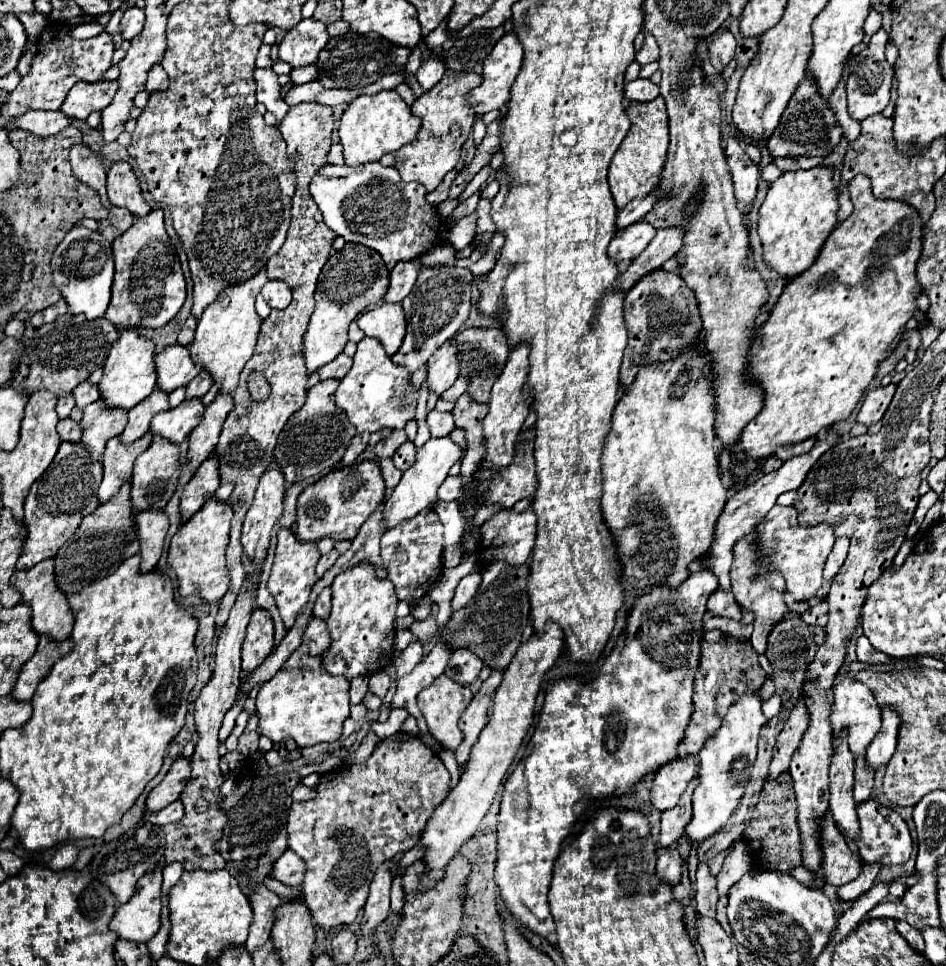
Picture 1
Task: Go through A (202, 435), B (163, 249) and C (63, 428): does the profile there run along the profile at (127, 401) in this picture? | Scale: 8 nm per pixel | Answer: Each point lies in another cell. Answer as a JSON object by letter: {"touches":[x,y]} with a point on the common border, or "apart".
{"A":"apart","B":{"touches":[128,328]},"C":"apart"}

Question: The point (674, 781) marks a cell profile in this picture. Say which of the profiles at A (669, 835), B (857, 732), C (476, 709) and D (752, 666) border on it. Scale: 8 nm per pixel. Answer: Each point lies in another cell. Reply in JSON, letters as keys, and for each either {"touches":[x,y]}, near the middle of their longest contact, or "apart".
{"A":{"touches":[678,800]},"B":"apart","C":"apart","D":{"touches":[688,757]}}

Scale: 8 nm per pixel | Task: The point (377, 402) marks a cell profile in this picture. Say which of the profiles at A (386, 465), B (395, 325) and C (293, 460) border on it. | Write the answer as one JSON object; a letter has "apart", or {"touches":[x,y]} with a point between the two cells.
{"A":"apart","B":{"touches":[380,343]},"C":{"touches":[342,410]}}

